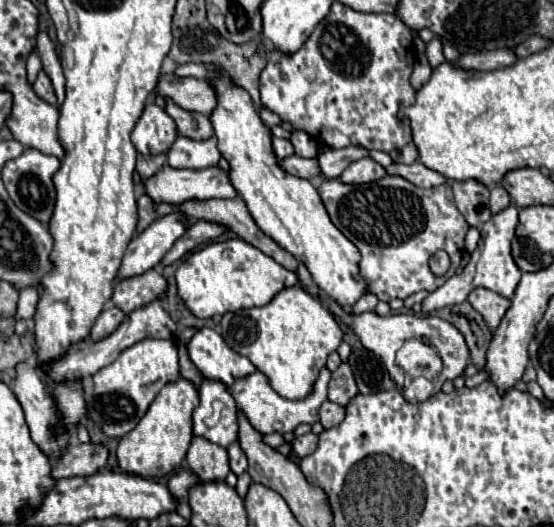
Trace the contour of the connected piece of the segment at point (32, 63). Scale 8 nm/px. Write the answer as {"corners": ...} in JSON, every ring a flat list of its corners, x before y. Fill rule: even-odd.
{"corners":[[31,50,29,58,27,58,27,78,29,78,29,84,33,84,33,80,37,78,41,70,41,60,39,60,39,54,35,50]]}

